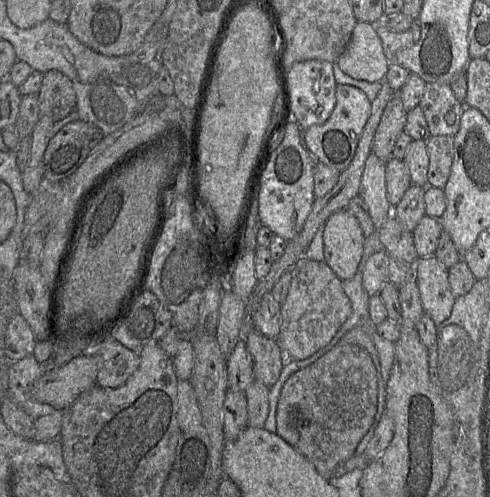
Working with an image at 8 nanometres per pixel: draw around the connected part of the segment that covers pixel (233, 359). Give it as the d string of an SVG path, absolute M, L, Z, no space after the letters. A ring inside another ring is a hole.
M239 339L233 351L227 357L229 389L246 392L255 380L252 370L251 356L246 343Z

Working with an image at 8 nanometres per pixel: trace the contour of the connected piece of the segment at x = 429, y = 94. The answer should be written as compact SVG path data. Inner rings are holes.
M427 83L420 101L431 136L455 136L465 105L454 96L449 84Z

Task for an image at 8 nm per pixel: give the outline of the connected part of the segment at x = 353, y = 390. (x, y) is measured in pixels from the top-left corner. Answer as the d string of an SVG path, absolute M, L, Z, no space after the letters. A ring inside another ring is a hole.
M340 340L319 360L297 371L285 382L276 412L277 434L307 458L323 478L330 480L336 470L355 454L359 442L374 423L379 375L380 366L374 365L366 351L352 342Z

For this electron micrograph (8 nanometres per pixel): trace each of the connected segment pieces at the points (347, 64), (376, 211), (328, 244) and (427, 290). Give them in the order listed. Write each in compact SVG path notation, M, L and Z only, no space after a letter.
M365 22L356 23L344 52L335 63L348 76L367 82L384 80L390 64L373 24Z
M371 153L364 166L359 196L366 204L369 215L378 229L392 216L386 190L386 162Z
M347 209L332 214L323 225L324 259L341 280L359 272L365 236L356 217Z
M434 255L418 258L414 264L424 314L436 325L450 316L456 300L449 284L448 270Z

